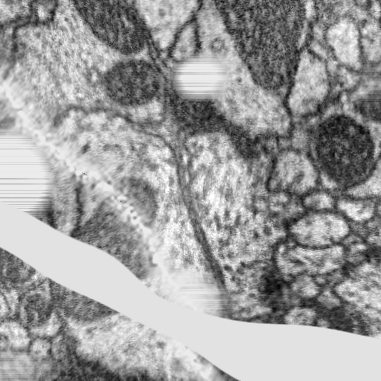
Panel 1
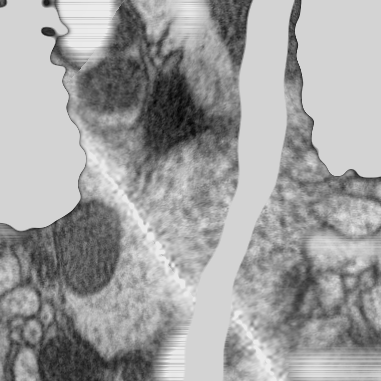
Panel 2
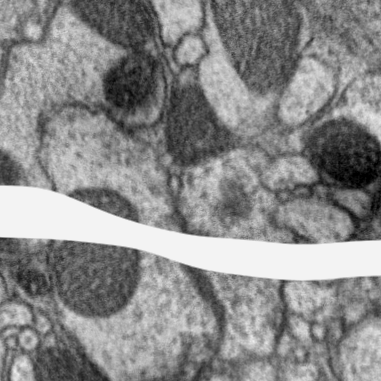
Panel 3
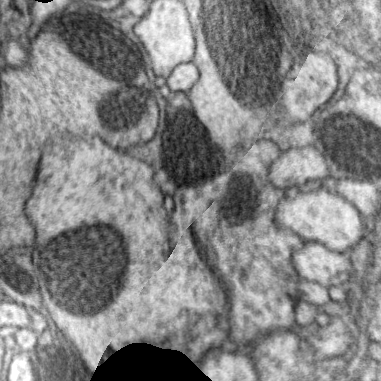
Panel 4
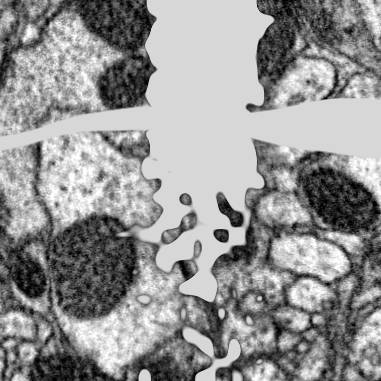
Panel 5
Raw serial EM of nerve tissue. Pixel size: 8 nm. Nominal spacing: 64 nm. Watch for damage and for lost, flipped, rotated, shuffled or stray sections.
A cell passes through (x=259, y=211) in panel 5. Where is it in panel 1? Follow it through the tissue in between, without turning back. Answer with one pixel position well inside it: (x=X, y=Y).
(x=291, y=172)

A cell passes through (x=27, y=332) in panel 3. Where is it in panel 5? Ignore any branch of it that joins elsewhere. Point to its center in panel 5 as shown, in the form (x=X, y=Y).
(x=29, y=353)

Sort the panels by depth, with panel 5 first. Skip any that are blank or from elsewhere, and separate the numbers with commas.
5, 4, 3, 2, 1

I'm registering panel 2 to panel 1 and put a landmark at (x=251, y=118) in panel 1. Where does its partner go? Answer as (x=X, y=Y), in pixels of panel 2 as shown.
(x=221, y=111)

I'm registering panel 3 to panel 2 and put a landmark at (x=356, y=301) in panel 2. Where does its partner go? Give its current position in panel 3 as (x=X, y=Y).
(x=324, y=352)

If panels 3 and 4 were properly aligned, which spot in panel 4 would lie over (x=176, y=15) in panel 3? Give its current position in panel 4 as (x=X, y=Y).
(x=169, y=49)

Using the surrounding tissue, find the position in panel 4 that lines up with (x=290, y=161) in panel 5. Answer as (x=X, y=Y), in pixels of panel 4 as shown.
(x=301, y=117)

